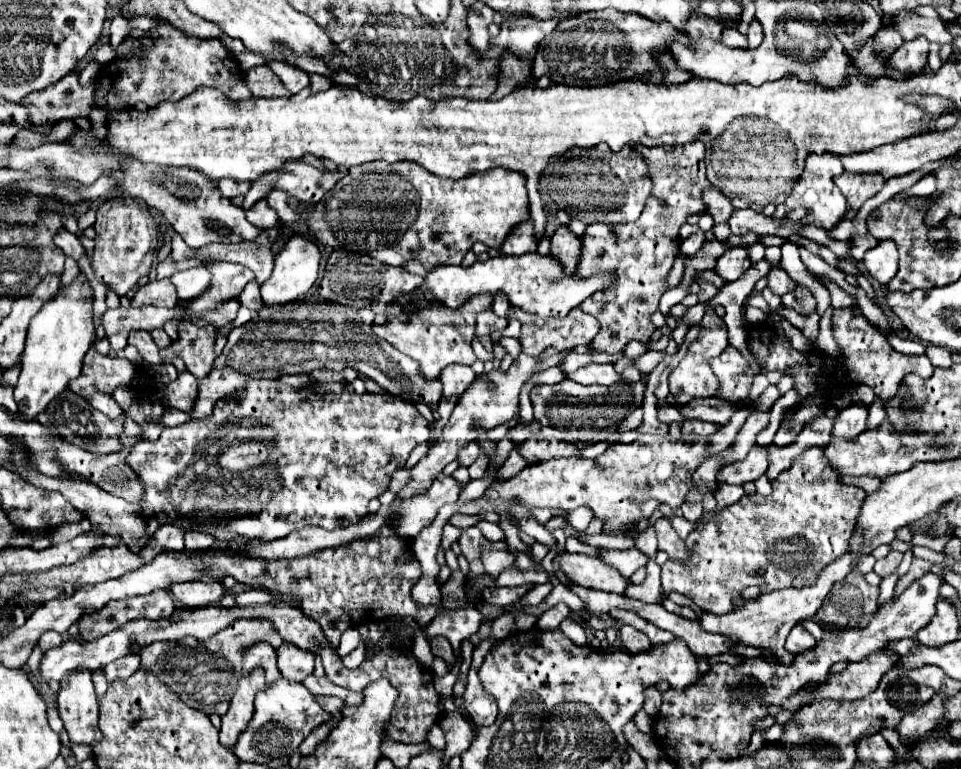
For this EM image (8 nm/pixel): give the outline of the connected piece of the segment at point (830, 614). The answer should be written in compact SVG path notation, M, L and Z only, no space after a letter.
M857 566L845 576L845 580L835 582L827 594L821 610L817 610L817 620L831 628L857 628L865 614L877 612L879 588L865 582Z

